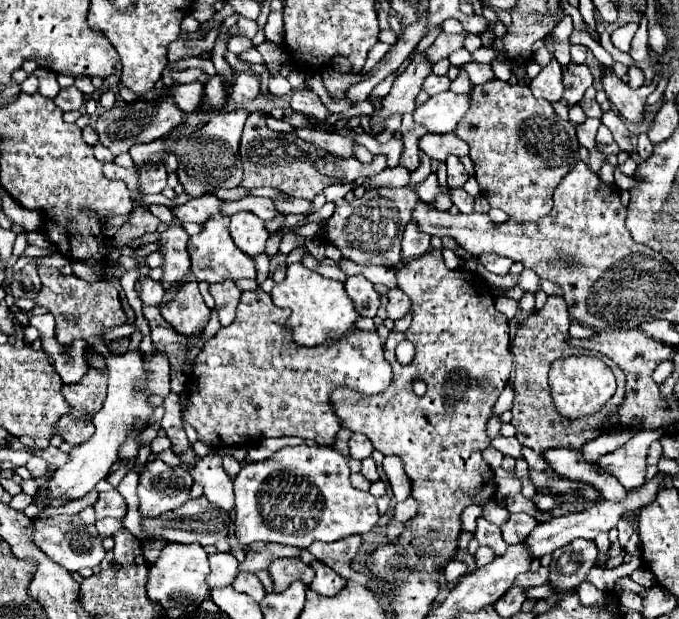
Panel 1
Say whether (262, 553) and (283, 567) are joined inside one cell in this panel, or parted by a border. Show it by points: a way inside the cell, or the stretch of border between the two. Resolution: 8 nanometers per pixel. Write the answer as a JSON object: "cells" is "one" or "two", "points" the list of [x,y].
{"cells":"two","points":[[268,569],[272,565],[272,562],[275,562],[278,558],[299,557]]}

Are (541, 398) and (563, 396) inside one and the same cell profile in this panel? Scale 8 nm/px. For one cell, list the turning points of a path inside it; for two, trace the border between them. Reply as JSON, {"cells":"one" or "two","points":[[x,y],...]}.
{"cells":"two","points":[[550,370],[549,391],[551,391],[552,393],[554,404],[556,405],[556,408],[560,411],[560,414],[566,415],[568,418],[582,417]]}

